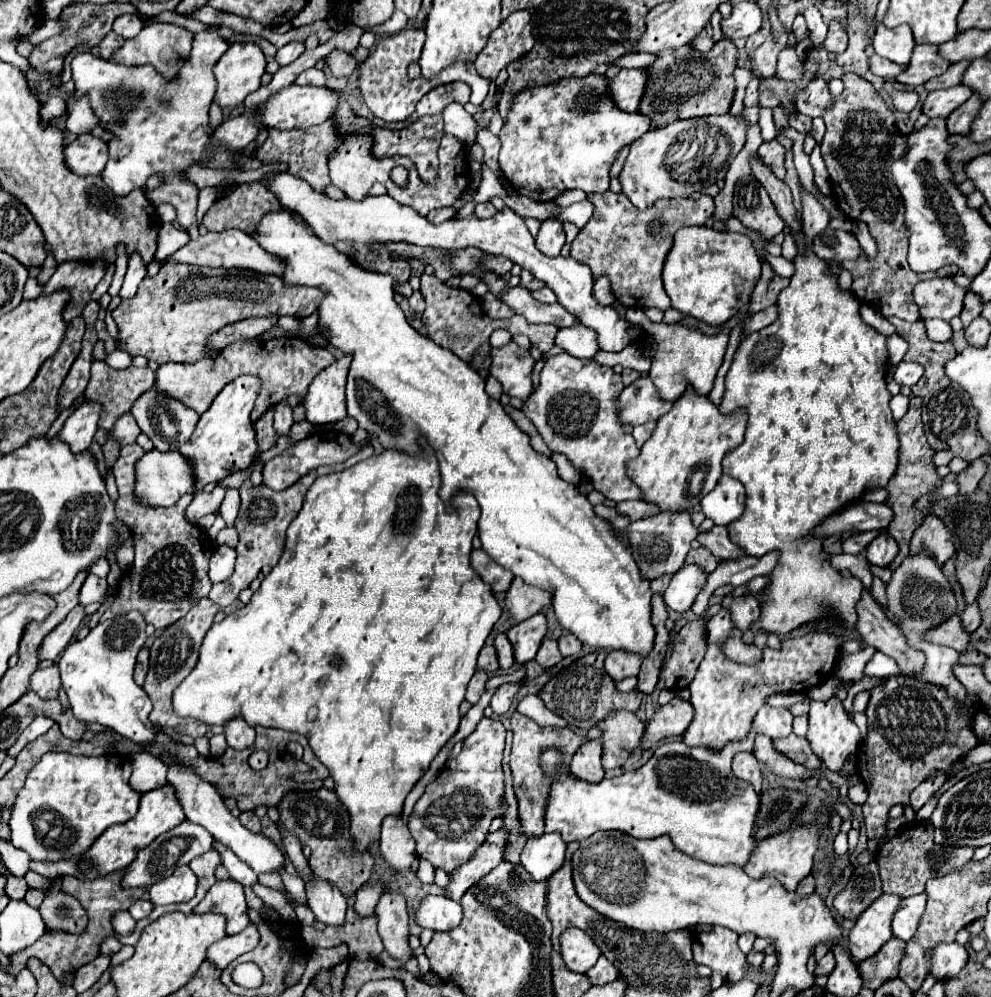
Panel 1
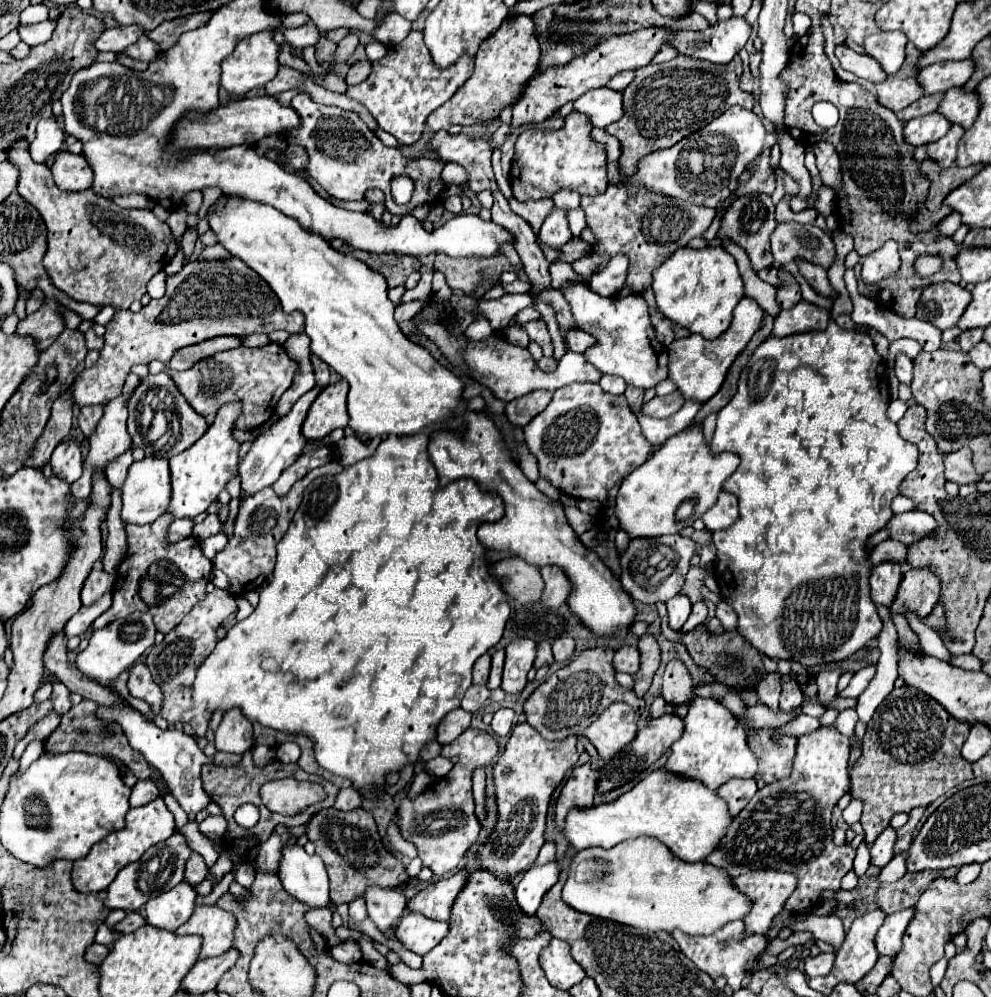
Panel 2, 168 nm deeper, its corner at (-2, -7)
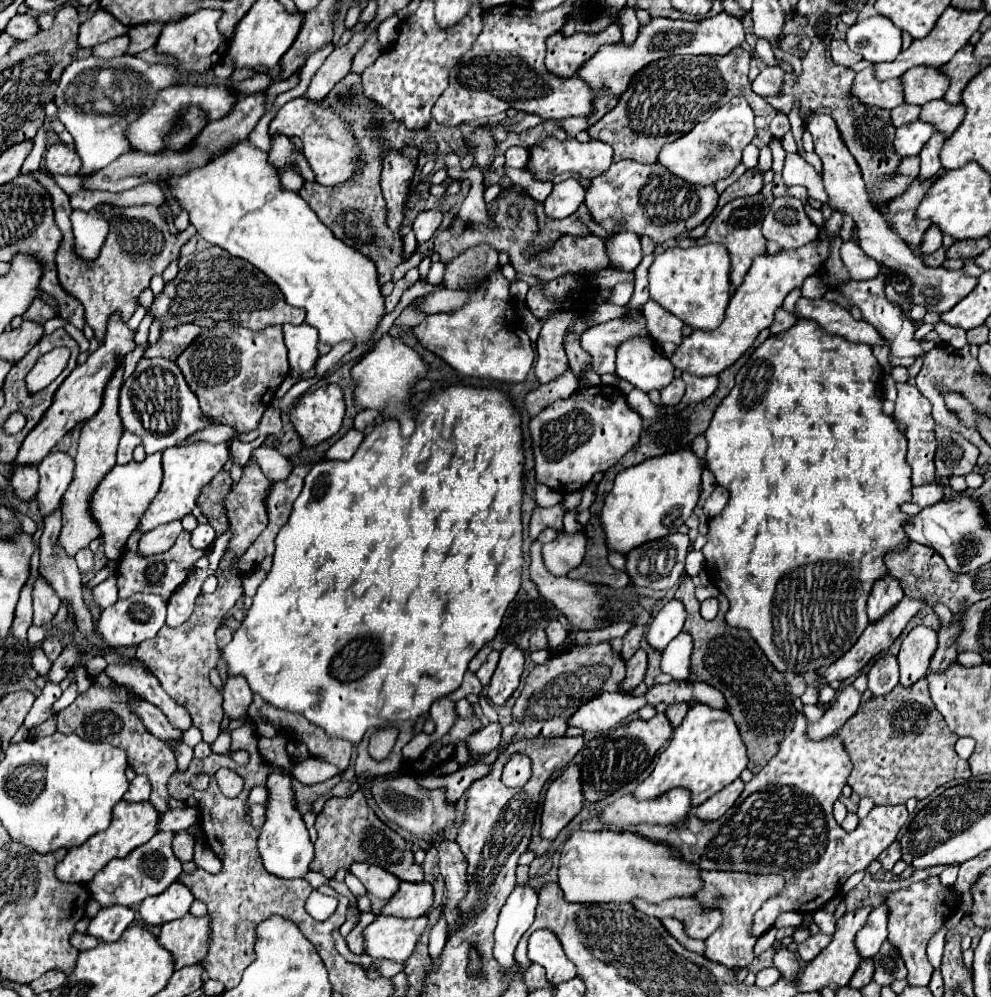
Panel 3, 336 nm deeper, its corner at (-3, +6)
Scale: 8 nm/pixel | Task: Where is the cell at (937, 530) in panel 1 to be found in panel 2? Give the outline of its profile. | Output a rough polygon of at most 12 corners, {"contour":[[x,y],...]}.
{"contour":[[909,568],[889,614],[931,614],[939,578]]}

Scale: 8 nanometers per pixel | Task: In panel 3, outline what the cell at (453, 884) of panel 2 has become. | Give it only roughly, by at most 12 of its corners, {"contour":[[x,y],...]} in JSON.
{"contour":[[430,881],[402,883],[382,915],[420,917],[434,903]]}

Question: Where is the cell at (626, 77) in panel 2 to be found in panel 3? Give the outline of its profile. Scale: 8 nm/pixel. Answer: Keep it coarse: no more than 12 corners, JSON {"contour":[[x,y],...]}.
{"contour":[[627,7],[619,23],[624,42],[633,44],[640,28],[635,11]]}

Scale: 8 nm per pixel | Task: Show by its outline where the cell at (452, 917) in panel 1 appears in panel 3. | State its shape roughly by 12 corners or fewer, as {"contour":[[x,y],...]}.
{"contour":[[376,915],[364,929],[366,953],[406,961],[428,917]]}

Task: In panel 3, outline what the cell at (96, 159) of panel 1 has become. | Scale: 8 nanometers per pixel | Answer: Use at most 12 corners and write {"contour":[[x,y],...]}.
{"contour":[[64,143],[46,149],[52,175],[78,175],[78,153]]}

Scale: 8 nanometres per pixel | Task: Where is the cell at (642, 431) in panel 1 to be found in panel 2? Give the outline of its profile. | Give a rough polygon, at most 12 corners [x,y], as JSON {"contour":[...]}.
{"contour":[[687,400],[677,414],[663,420],[635,412],[653,446],[685,430],[701,408]]}

